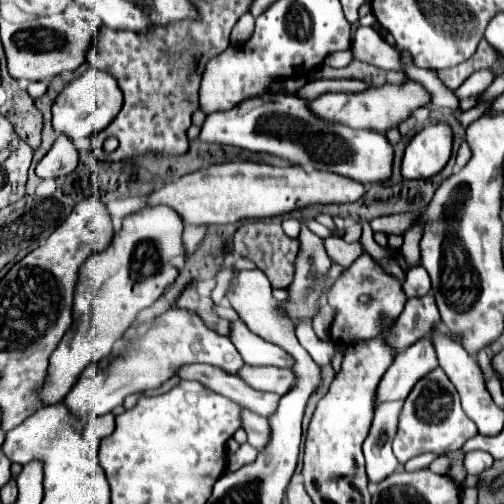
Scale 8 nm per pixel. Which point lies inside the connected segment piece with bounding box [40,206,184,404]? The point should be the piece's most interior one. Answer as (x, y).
(131, 274)

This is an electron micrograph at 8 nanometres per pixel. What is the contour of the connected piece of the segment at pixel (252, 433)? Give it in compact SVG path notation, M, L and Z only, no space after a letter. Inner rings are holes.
M240 408L240 418L242 418L242 428L248 434L248 442L256 450L262 450L270 438L270 428L268 428L266 418L256 416L254 412L248 412L246 408Z

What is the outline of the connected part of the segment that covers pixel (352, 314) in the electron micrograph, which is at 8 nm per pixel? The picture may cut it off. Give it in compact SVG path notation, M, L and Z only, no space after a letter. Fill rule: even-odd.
M366 252L354 260L350 268L342 272L332 290L328 292L328 304L334 308L334 320L330 324L330 338L338 346L350 346L360 340L376 338L388 324L392 324L400 312L404 310L408 296L402 290L402 284L388 276ZM360 296L368 296L370 300L364 304Z

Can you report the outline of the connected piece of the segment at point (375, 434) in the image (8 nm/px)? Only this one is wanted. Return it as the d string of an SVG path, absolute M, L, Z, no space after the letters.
M388 402L376 408L370 434L364 440L364 448L362 448L366 458L366 474L372 484L380 484L398 468L398 460L392 454L390 444L396 434L400 410L402 410L402 402Z

